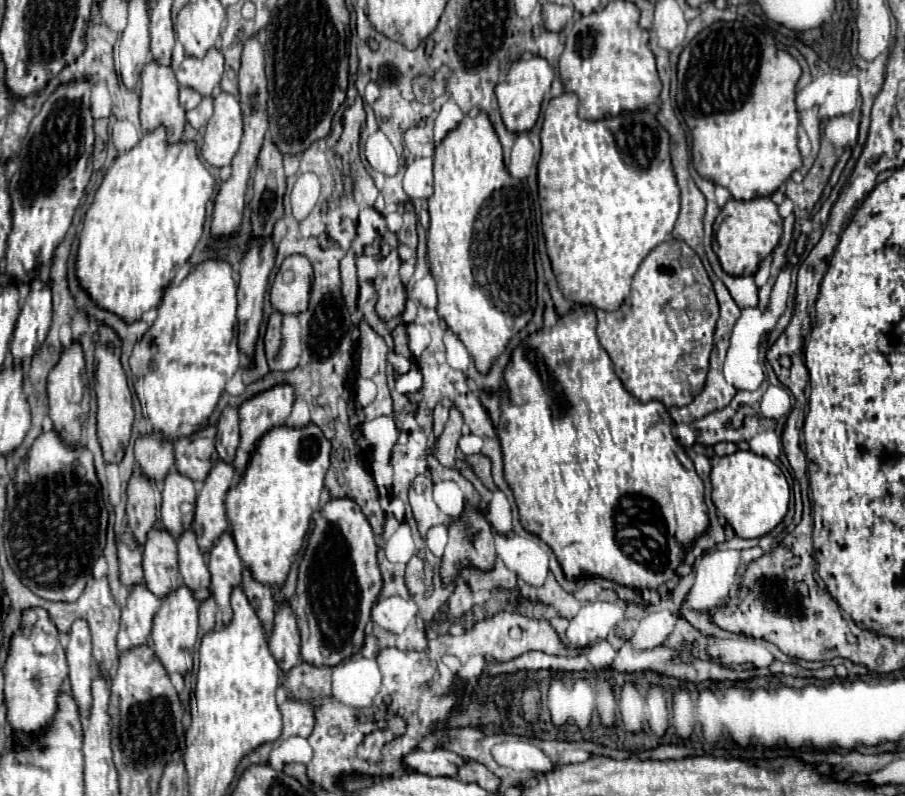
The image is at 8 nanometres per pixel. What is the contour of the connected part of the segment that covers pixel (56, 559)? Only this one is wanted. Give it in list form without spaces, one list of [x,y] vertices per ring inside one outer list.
[[[55,430],[43,432],[7,486],[3,532],[13,572],[37,596],[73,602],[83,594],[93,564],[103,552],[105,530],[107,508],[89,448],[63,444]]]

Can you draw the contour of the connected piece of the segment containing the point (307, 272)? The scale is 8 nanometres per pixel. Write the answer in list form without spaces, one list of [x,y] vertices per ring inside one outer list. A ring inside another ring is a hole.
[[[301,254],[285,258],[271,286],[271,304],[281,314],[299,314],[307,310],[313,268]]]

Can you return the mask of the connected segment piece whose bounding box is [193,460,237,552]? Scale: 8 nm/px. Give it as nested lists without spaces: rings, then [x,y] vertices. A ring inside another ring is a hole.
[[[215,460],[211,472],[207,474],[203,488],[197,494],[197,512],[195,512],[195,534],[203,552],[207,552],[223,530],[229,528],[225,514],[225,494],[235,482],[235,466],[223,460]]]

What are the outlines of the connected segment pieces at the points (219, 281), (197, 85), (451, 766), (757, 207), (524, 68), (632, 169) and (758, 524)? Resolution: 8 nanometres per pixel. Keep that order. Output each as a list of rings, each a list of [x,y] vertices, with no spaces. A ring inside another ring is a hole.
[[[207,258],[207,260],[203,260],[201,264],[197,264],[179,284],[171,282],[169,286],[165,286],[165,290],[163,290],[163,300],[161,300],[161,304],[159,304],[159,316],[157,316],[157,320],[151,324],[151,328],[145,332],[145,336],[135,344],[129,364],[131,364],[131,372],[133,372],[135,392],[137,392],[139,400],[145,400],[145,414],[147,414],[147,418],[151,420],[153,428],[155,428],[155,430],[161,430],[163,436],[169,438],[171,442],[177,440],[179,436],[189,436],[189,434],[197,432],[199,428],[203,428],[203,426],[207,424],[213,408],[215,408],[217,402],[219,402],[219,396],[221,396],[221,392],[223,392],[223,388],[225,388],[225,382],[239,370],[239,366],[241,366],[241,352],[239,352],[239,346],[237,346],[237,340],[235,340],[235,336],[237,336],[235,328],[237,328],[237,282],[235,282],[235,278],[233,278],[233,266],[231,266],[229,262],[225,262],[225,260],[221,260],[221,258]]]
[[[211,48],[203,58],[187,56],[177,68],[175,76],[181,86],[197,90],[201,96],[209,96],[213,88],[221,82],[225,66],[225,56],[221,50]]]
[[[417,748],[403,758],[403,764],[409,770],[427,776],[457,776],[457,768],[463,764],[463,758],[445,748],[437,748],[431,752]]]
[[[759,196],[753,200],[735,200],[731,198],[721,208],[721,224],[715,232],[715,240],[719,244],[717,256],[723,270],[731,276],[747,276],[755,274],[757,266],[763,258],[767,258],[773,248],[779,244],[783,232],[783,218],[777,212],[777,206],[769,196]]]
[[[531,56],[527,60],[521,58],[515,60],[515,64],[511,64],[511,68],[505,74],[505,80],[495,88],[501,116],[509,132],[525,132],[535,126],[541,112],[541,102],[545,98],[545,92],[549,92],[551,82],[553,82],[553,68],[541,56]]]
[[[563,92],[551,98],[543,116],[543,150],[539,158],[543,234],[557,284],[565,298],[613,312],[629,296],[631,280],[641,260],[671,236],[679,216],[679,184],[675,184],[675,174],[671,172],[669,132],[657,122],[653,110],[645,108],[601,120],[581,120],[577,106],[579,98],[575,92]]]
[[[737,450],[731,456],[717,458],[711,470],[713,504],[727,524],[741,538],[761,538],[771,532],[787,514],[789,508],[789,484],[781,468],[765,456]]]

